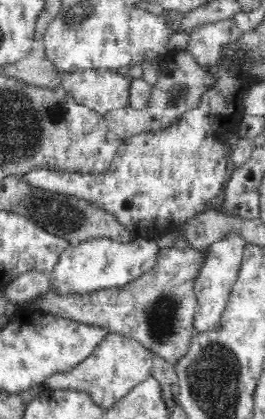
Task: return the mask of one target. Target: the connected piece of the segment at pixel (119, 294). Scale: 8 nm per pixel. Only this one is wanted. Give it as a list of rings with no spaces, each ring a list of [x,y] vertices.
[[[181,247],[161,248],[153,269],[125,287],[87,295],[72,294],[68,297],[61,297],[52,290],[45,297],[35,299],[28,305],[40,307],[57,317],[130,337],[155,356],[175,366],[187,355],[192,339],[197,334],[194,325],[197,309],[194,279],[205,252]]]

